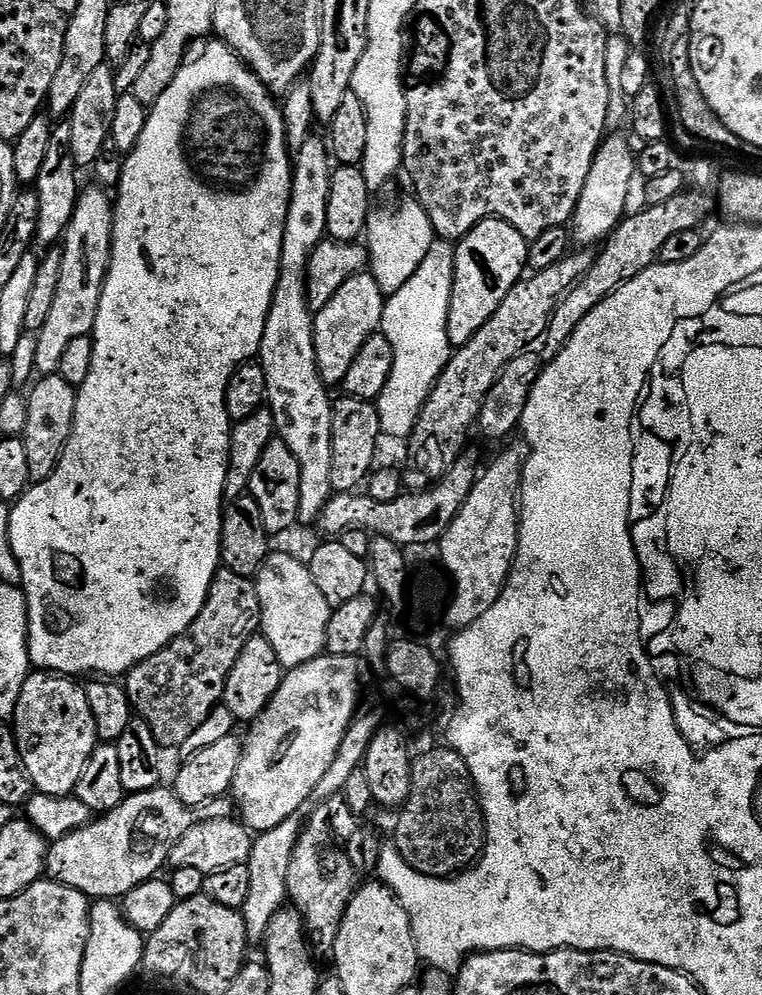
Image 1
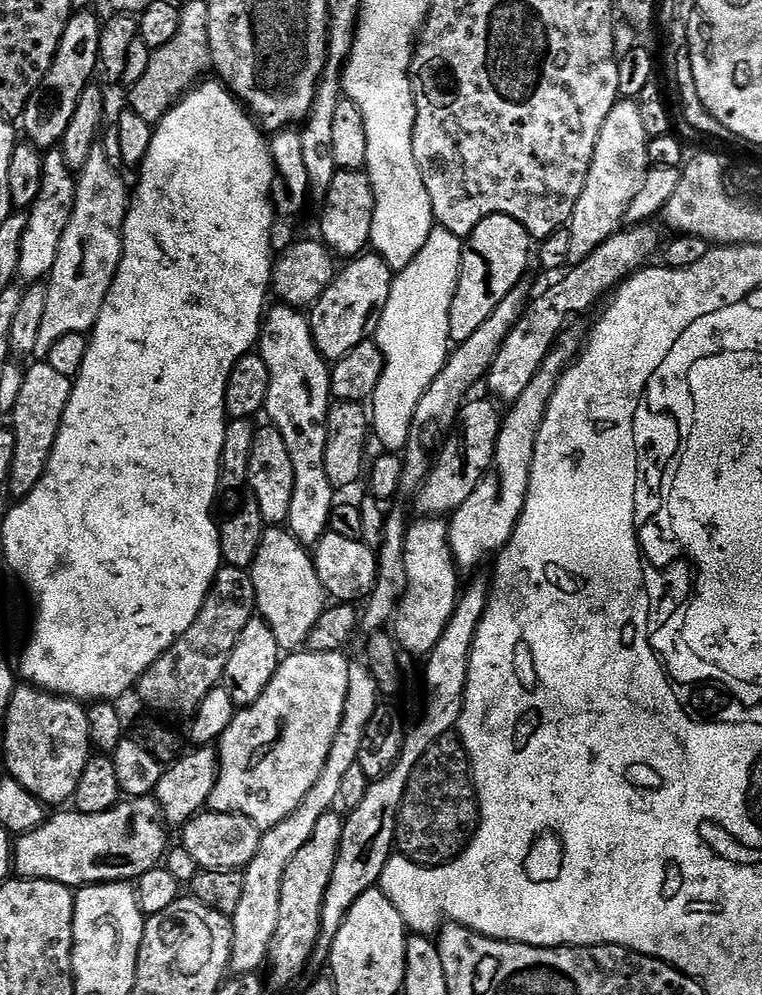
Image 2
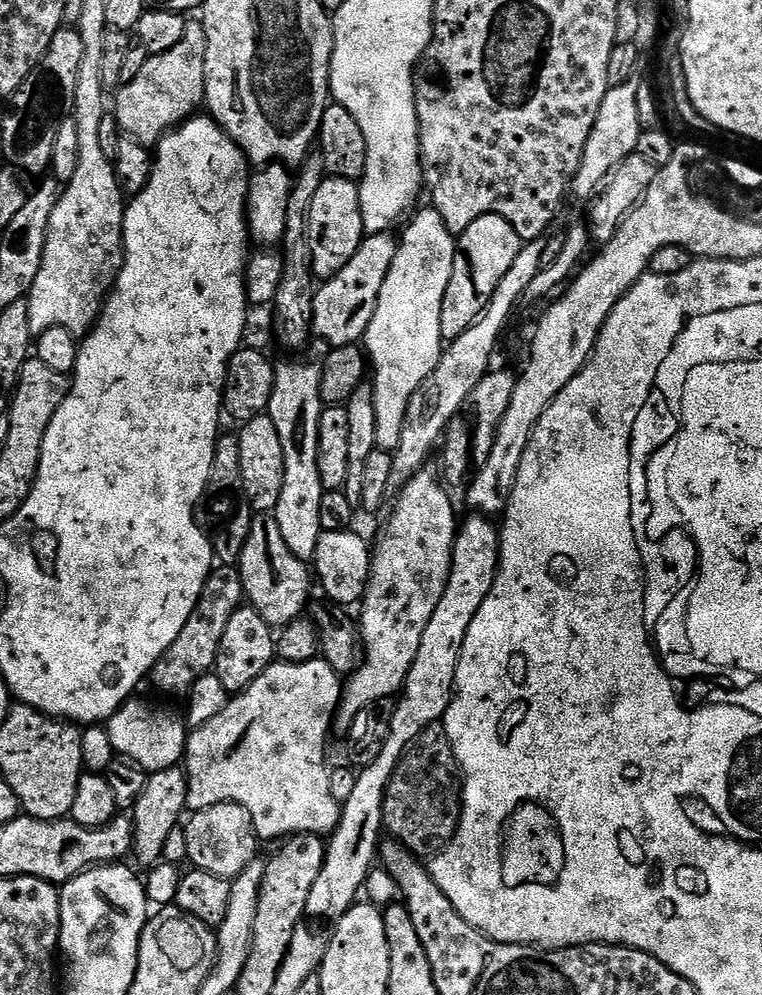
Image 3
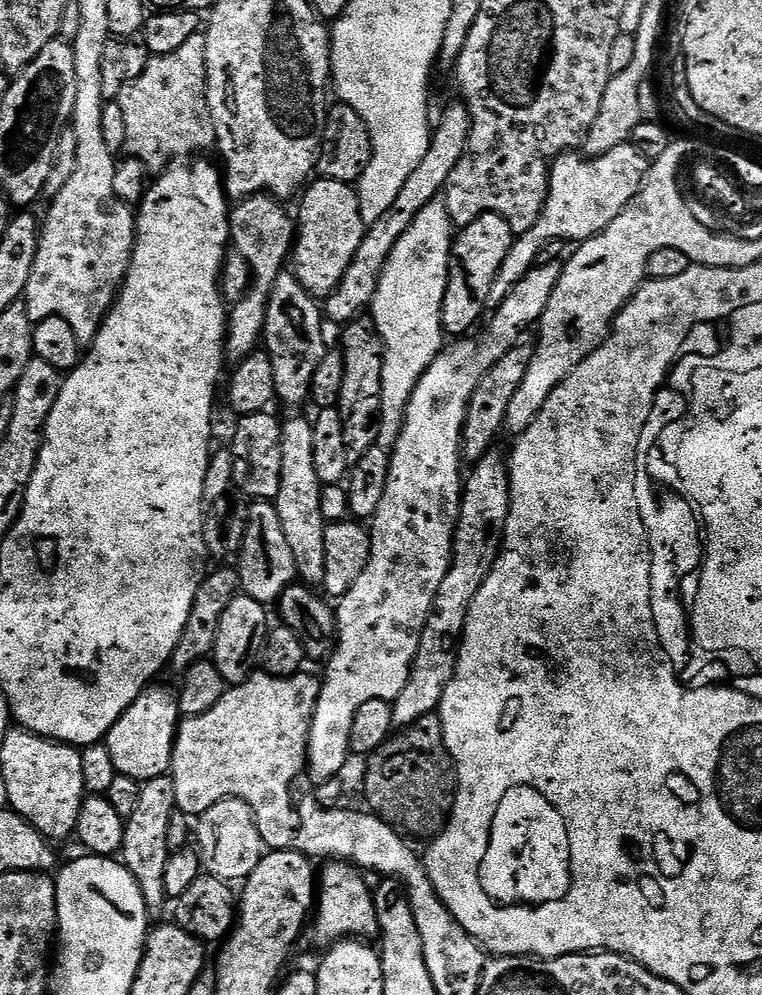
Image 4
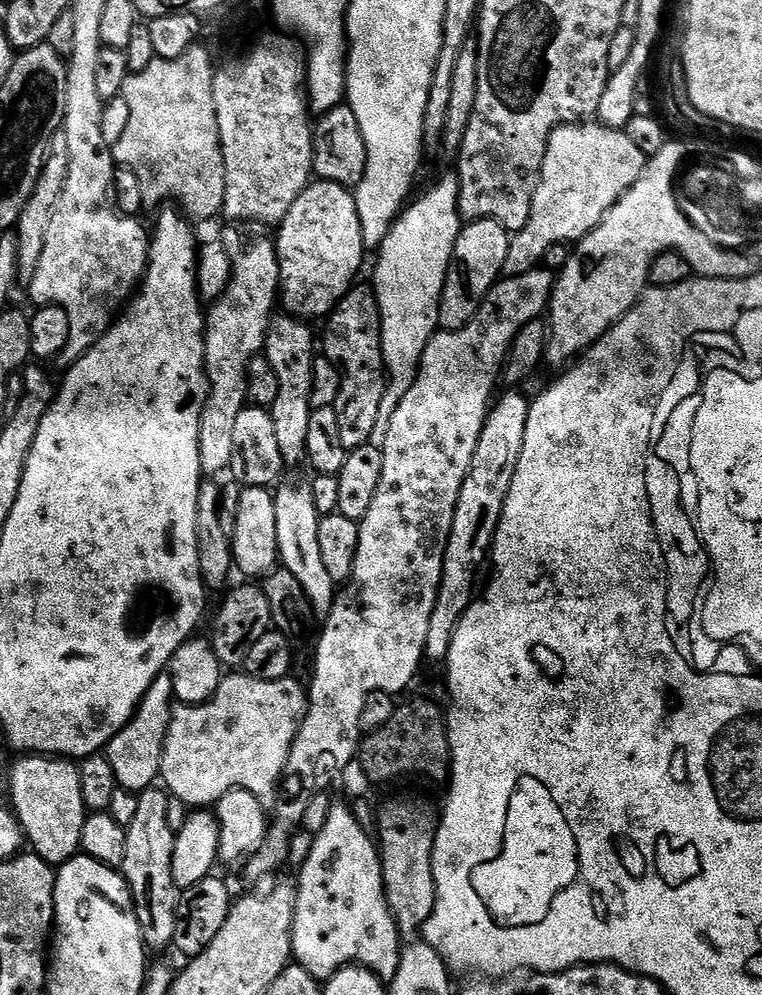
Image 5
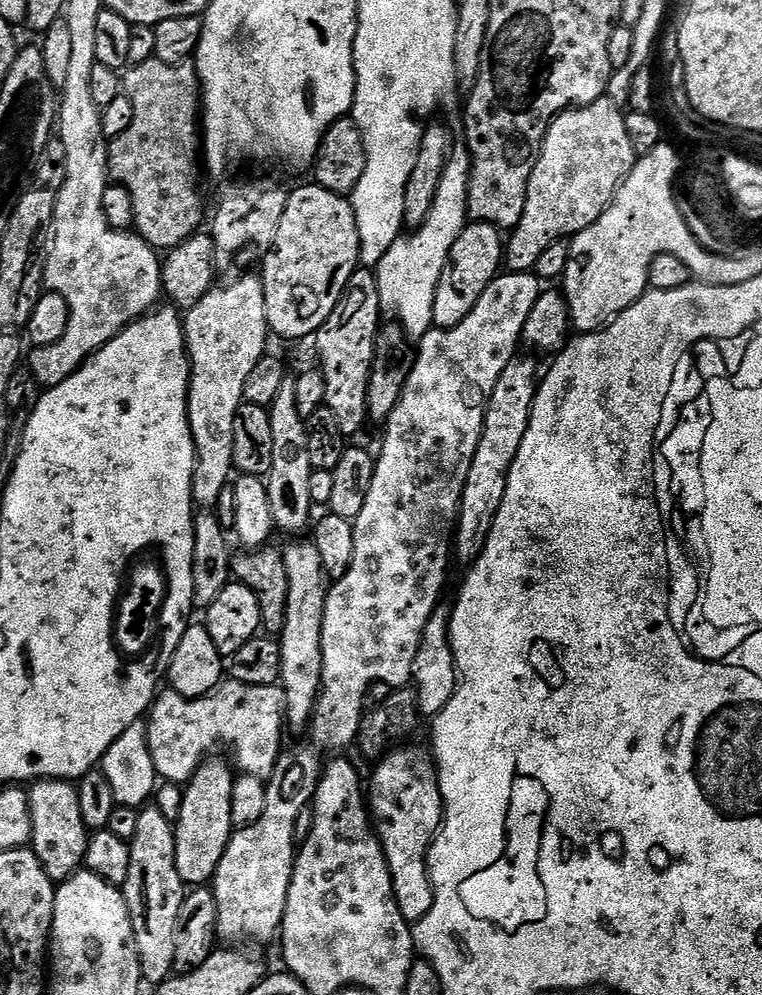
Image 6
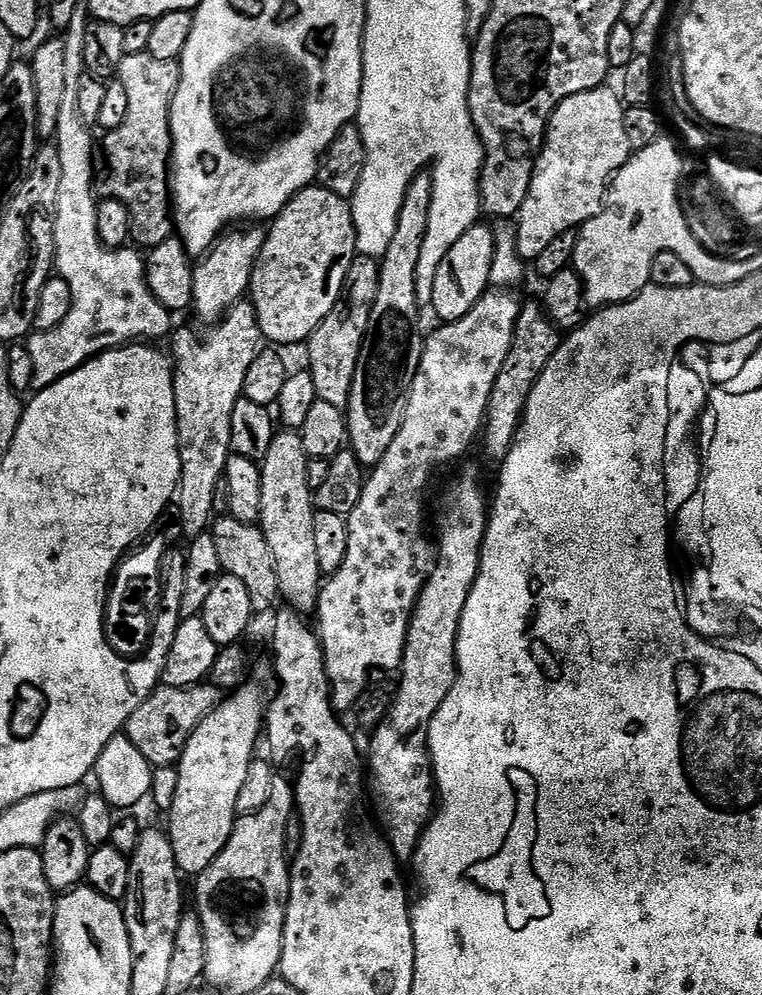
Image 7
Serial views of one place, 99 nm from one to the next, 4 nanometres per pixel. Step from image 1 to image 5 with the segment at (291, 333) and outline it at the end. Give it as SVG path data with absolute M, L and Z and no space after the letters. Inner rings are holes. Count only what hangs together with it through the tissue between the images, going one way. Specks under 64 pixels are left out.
M281 483L275 491L275 522L277 523L279 561L290 570L294 578L302 584L313 615L318 619L327 619L330 609L335 604L336 585L326 566L323 565L319 549L318 526L320 519L311 487L300 484Z

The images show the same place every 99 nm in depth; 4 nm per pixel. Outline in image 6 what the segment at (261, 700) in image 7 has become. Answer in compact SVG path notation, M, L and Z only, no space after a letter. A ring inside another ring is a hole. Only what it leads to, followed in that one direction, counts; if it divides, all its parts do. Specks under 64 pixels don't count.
M216 758L205 759L199 770L196 771L183 789L180 816L174 821L176 865L178 866L178 874L186 886L204 886L211 881L212 876L218 870L218 862L222 862L222 854L226 854L228 843L234 831L232 822L232 781L234 772L227 759L225 759L226 761L212 759Z

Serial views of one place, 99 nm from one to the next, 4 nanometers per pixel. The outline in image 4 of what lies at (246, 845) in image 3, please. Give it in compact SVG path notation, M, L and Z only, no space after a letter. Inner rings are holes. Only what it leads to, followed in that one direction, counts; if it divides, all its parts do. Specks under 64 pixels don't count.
M219 800L198 817L197 824L200 825L194 828L194 844L196 840L200 863L207 875L229 882L243 882L248 879L254 866L262 862L266 854L264 839L260 827L256 825L256 815L245 800Z

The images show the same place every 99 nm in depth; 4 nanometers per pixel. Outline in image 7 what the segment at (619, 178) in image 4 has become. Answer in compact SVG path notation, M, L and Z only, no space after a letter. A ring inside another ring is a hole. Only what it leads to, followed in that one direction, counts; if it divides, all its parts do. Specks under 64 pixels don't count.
M601 86L566 98L556 107L548 121L548 135L544 137L544 148L536 157L536 169L532 172L526 202L522 202L520 214L514 220L516 249L521 260L525 262L536 261L538 254L542 254L544 247L550 246L550 242L554 242L558 234L579 229L581 224L594 218L604 209L608 185L633 153L630 142L626 142L626 105L621 93L608 87Z

